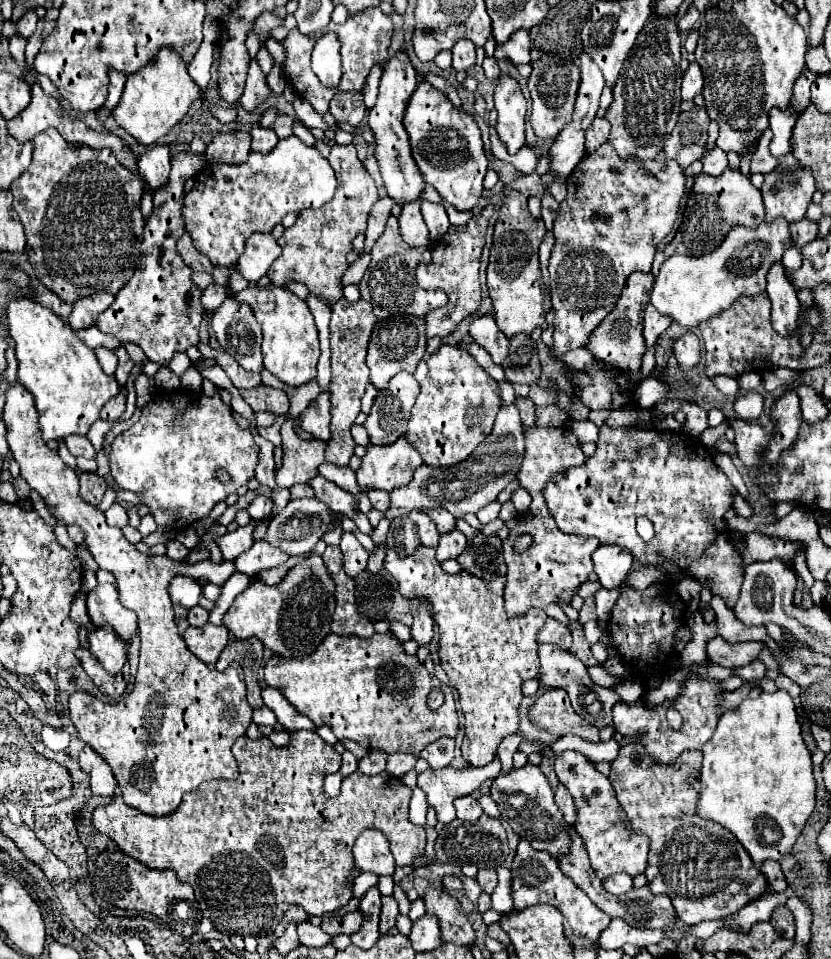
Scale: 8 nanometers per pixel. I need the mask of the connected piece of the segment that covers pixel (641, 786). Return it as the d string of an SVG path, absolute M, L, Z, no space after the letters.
M633 742L619 750L619 756L611 762L611 776L609 776L617 800L631 822L631 830L637 832L639 836L647 836L651 842L647 870L645 870L645 876L649 880L647 882L649 890L653 894L669 896L677 918L681 918L685 924L699 924L703 920L719 920L731 916L739 908L761 896L767 888L765 876L755 868L751 856L741 846L741 842L733 838L727 828L697 816L695 804L701 788L699 770L701 770L701 752L685 752L685 756L677 760L677 764L661 766L653 764L649 756L645 756L645 750L637 742Z

